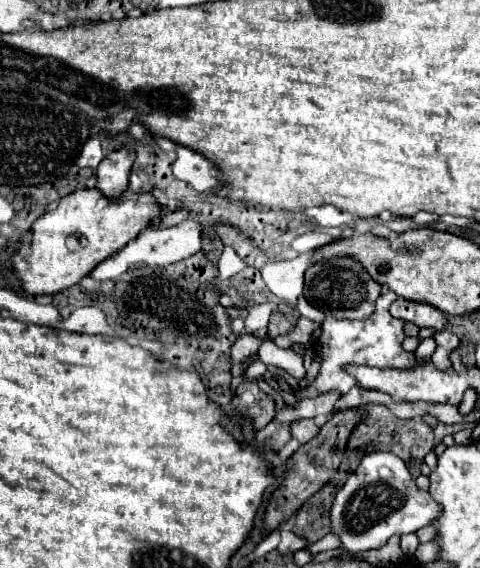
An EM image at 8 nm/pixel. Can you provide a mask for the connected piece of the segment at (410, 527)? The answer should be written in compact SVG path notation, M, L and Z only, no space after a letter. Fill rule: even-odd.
M370 452L362 458L356 472L350 474L344 488L336 494L332 512L332 534L336 534L342 540L342 548L348 552L366 552L372 548L380 548L392 534L410 534L420 530L422 526L428 526L432 518L440 518L440 506L436 506L436 500L426 490L420 490L416 482L412 480L406 464L392 452Z

